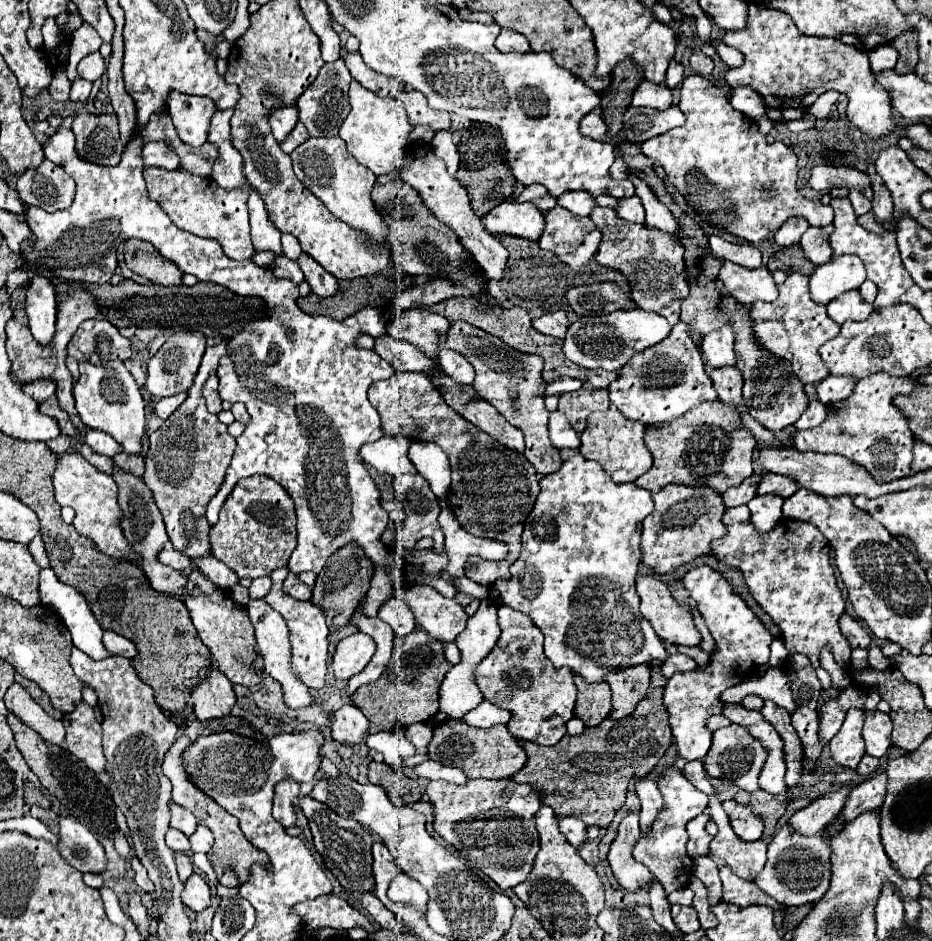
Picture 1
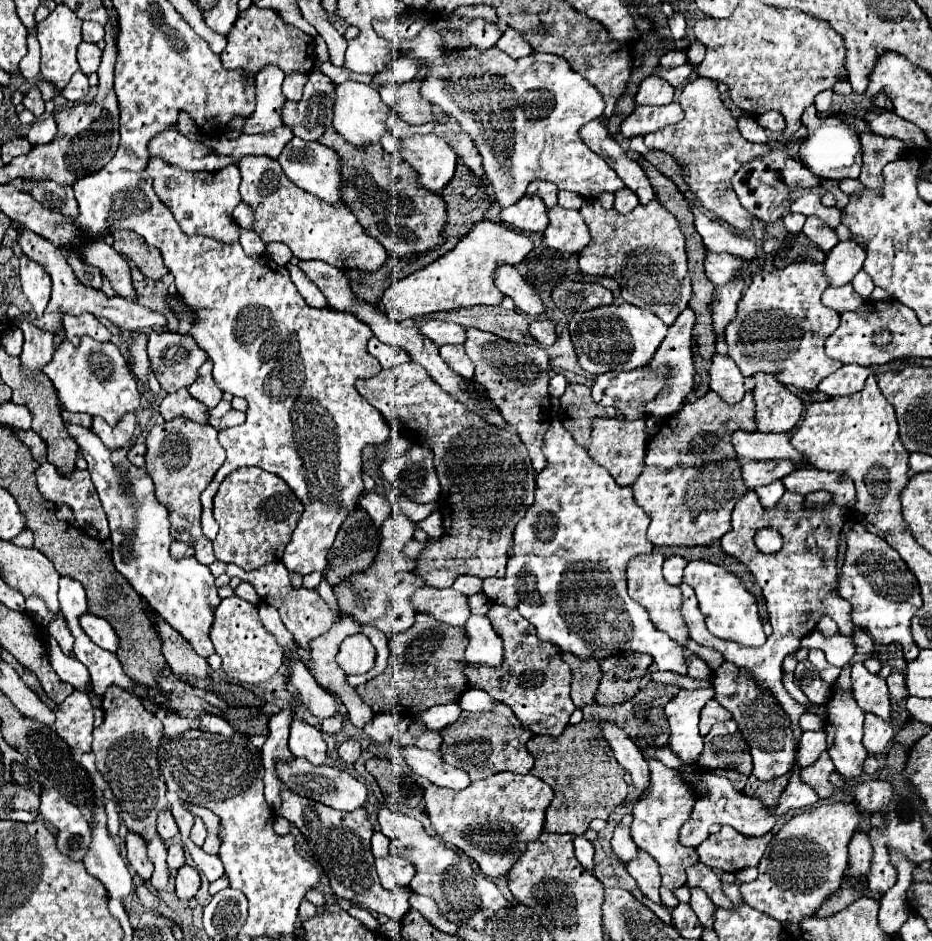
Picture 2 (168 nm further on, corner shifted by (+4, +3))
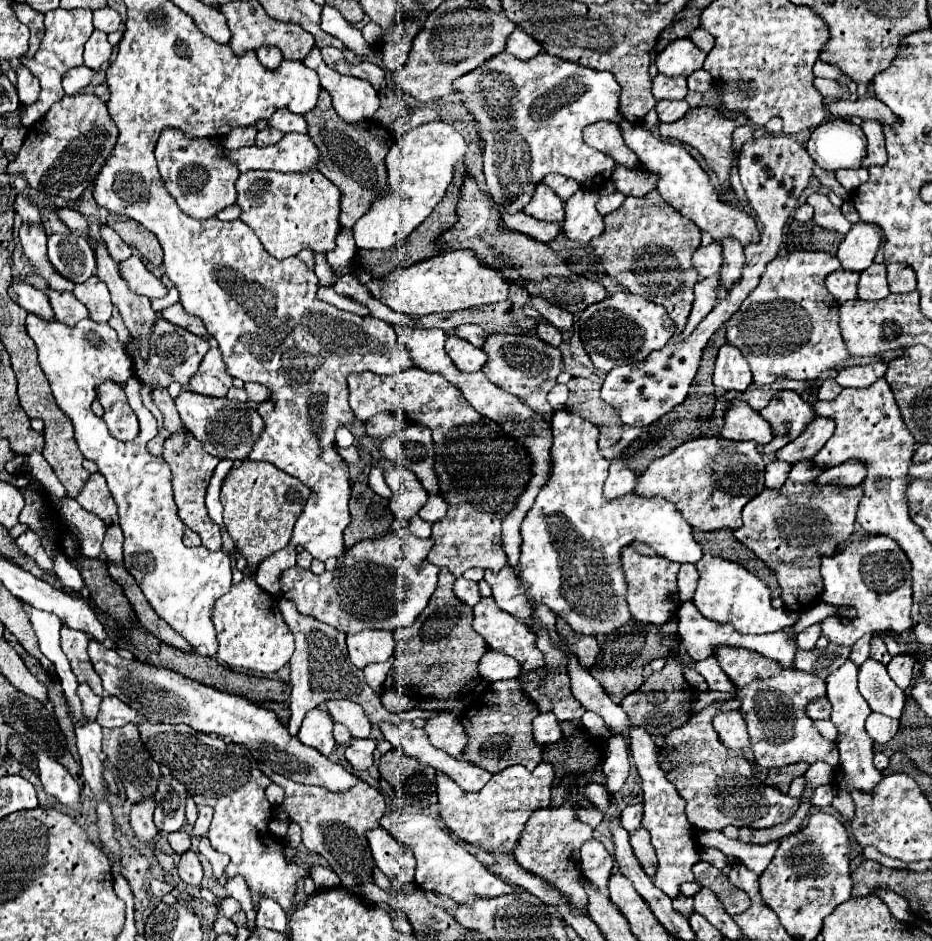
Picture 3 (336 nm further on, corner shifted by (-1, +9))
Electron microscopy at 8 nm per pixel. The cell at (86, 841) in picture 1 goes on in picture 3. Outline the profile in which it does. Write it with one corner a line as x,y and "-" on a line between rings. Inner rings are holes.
38,753
36,761
38,761
38,775
40,775
40,781
44,785
44,791
48,795
54,795
68,809
78,811
80,809
80,801
78,801
80,787
72,779
68,769
64,765
60,765
48,753

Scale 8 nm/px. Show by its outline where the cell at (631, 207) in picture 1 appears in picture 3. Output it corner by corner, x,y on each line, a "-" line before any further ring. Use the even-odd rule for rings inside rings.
616,165
614,173
612,173
612,181
616,185
616,189
624,195
632,195
632,197
644,197
646,193
656,189
656,173
644,169
644,167
624,167
624,165

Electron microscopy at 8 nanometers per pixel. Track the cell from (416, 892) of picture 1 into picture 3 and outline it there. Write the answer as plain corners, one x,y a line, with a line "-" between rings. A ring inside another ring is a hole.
382,827
370,829
366,833
370,853
374,857
374,863
378,869
390,879
394,889
400,889
404,885
414,883
414,855
410,849
400,845
388,831

